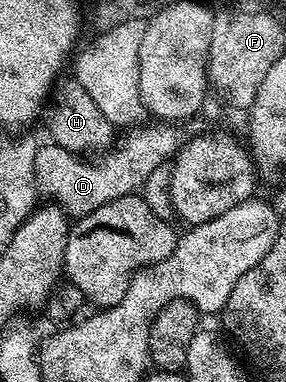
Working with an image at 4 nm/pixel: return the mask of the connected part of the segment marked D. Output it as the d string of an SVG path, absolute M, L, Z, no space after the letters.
M137 124L137 125L131 125L129 129L125 131L126 134L117 139L116 142L116 149L111 153L109 156L111 158L106 158L103 160L103 162L90 162L94 160L87 160L83 155L81 154L74 154L72 151L70 151L68 148L64 148L63 146L55 146L53 144L45 144L39 145L38 152L36 154L36 160L34 161L34 175L36 176L36 184L39 186L41 193L43 195L46 194L48 197L47 199L53 200L57 205L61 206L63 210L66 211L67 215L73 216L75 219L79 219L84 217L85 214L91 214L92 212L96 212L96 208L100 208L104 204L108 204L112 200L116 200L120 196L128 196L129 194L136 194L139 193L142 189L142 185L144 184L144 180L148 180L148 176L150 173L152 173L155 168L160 168L160 164L164 164L165 162L170 162L175 158L179 152L179 150L182 149L182 145L185 144L185 142L188 141L188 134L185 134L184 131L181 130L181 125L178 124L158 124L158 127L153 130L152 127L146 126L147 124Z

